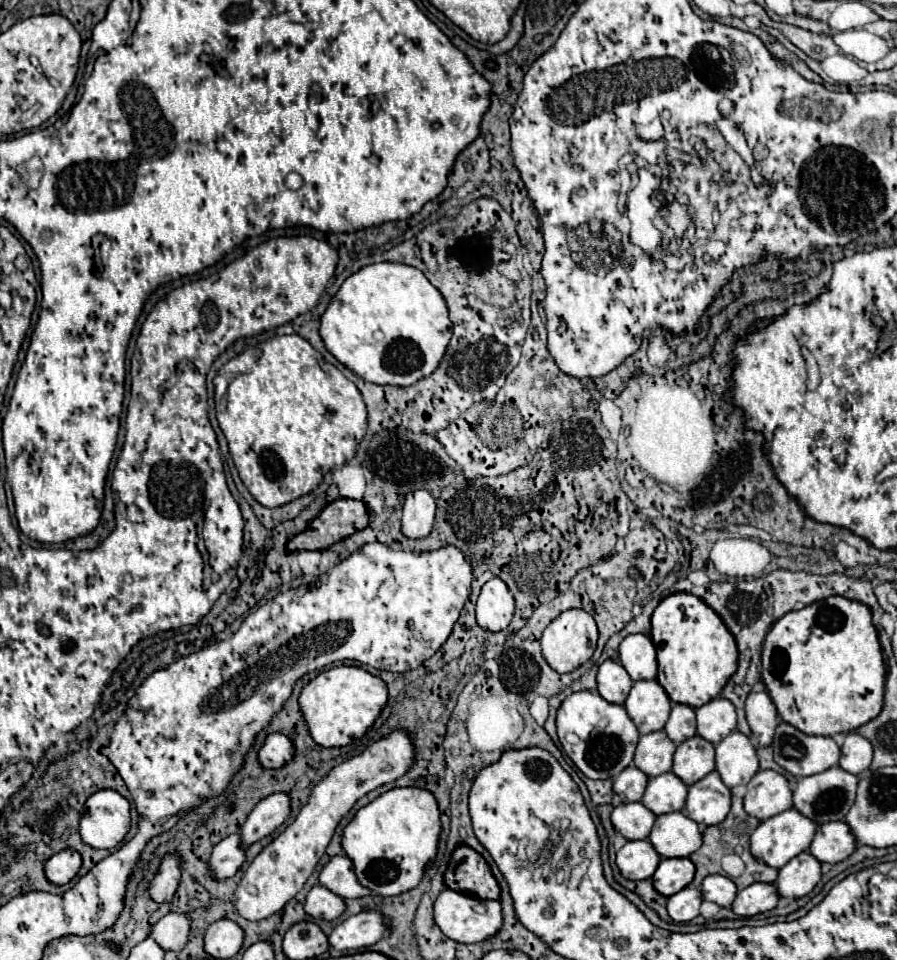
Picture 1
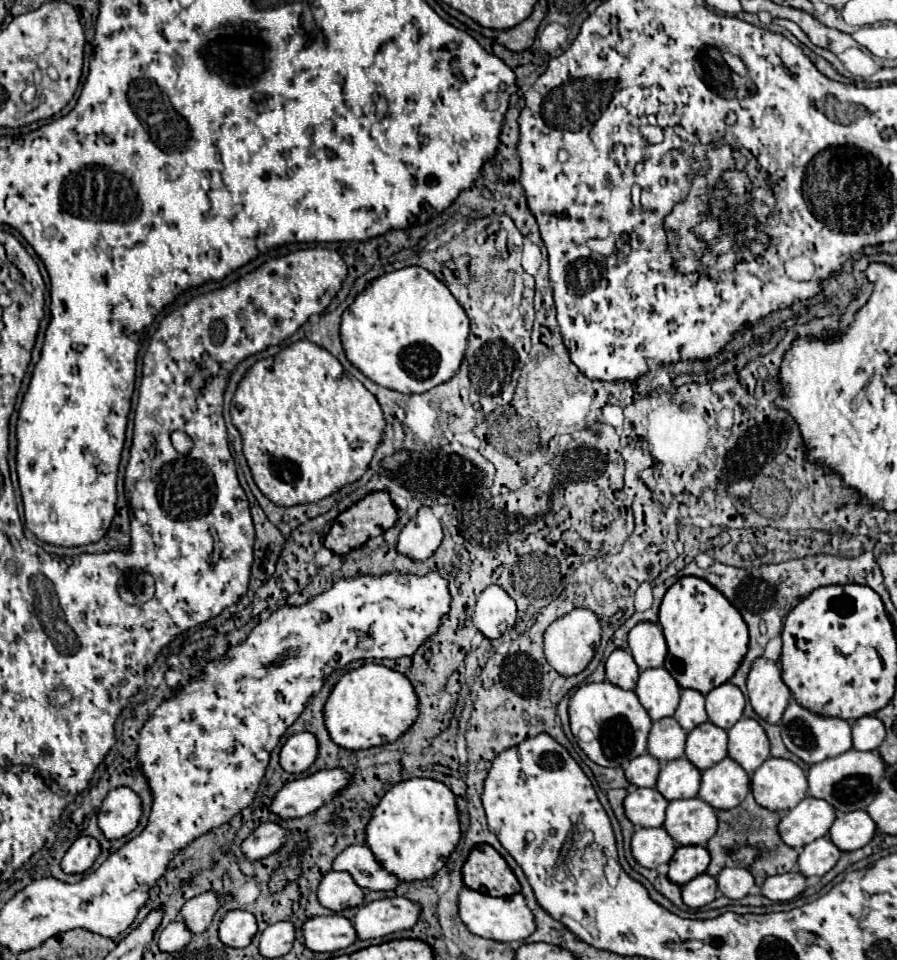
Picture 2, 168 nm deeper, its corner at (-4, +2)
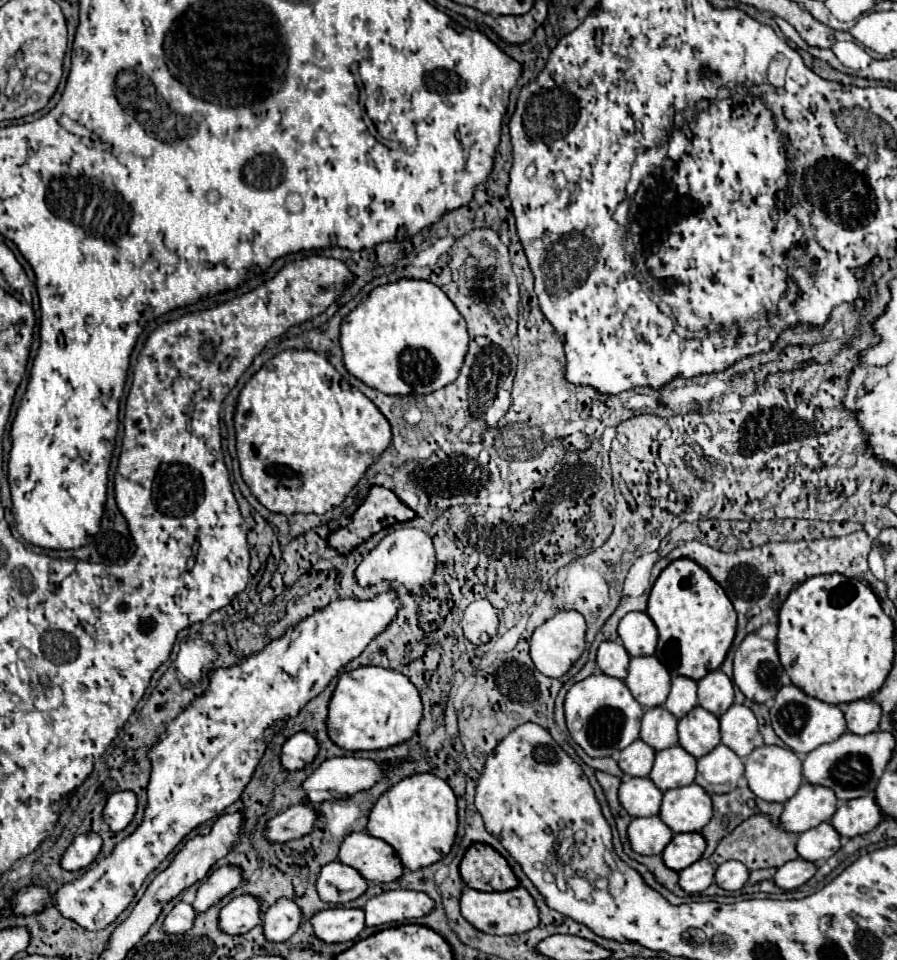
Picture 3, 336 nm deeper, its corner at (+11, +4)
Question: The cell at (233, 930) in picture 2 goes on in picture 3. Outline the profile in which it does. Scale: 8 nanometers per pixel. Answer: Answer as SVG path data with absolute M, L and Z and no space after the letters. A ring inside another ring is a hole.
M250 894L232 898L220 910L220 928L226 934L246 934L262 922L262 900Z

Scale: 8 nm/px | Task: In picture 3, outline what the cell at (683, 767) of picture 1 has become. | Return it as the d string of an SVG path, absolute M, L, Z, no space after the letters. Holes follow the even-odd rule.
M702 706L692 708L684 718L680 718L678 736L684 750L702 758L720 744L720 724L716 714L704 710Z

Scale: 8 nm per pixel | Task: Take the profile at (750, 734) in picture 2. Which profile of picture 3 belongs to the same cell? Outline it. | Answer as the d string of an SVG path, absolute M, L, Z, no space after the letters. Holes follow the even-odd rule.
M732 704L720 716L720 732L722 744L740 754L740 758L748 756L762 742L762 736L758 732L758 720L754 712L744 704Z

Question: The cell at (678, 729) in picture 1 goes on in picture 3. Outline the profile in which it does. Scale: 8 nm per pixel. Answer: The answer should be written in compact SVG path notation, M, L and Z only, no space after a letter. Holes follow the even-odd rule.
M676 676L676 678L672 680L672 690L670 690L670 694L668 694L668 700L666 700L664 708L670 710L676 718L682 718L682 716L688 714L696 704L698 704L696 682L694 682L692 678Z

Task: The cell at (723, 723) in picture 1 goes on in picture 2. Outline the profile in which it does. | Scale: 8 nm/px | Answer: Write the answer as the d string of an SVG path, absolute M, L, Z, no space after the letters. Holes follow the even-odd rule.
M729 682L711 690L707 694L705 702L707 702L709 722L723 730L729 730L731 726L735 726L743 716L745 698L743 698L741 690Z

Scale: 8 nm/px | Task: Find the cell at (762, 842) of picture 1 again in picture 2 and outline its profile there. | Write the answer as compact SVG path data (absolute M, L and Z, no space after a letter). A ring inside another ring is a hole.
M807 796L795 808L783 814L777 832L787 846L799 850L813 840L827 836L833 820L835 810L825 800L815 800Z

